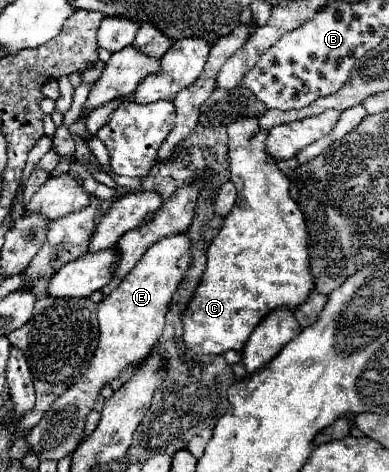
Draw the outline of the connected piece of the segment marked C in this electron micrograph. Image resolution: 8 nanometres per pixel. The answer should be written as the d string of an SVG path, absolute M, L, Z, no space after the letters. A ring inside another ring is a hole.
M240 119L228 125L228 149L230 149L230 179L236 185L238 199L224 219L222 229L212 239L206 249L206 269L192 293L188 307L182 313L184 343L190 351L198 355L220 355L230 349L242 351L250 333L272 309L288 305L296 309L306 301L308 293L314 289L312 275L308 271L308 251L306 251L306 221L300 207L288 193L290 181L278 169L276 161L266 151L266 133L258 129L258 119Z

